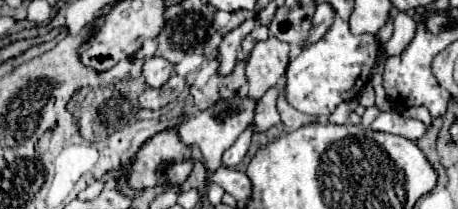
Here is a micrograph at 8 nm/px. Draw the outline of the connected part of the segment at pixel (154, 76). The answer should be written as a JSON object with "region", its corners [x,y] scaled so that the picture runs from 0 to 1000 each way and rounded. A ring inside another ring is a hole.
{"region":[[[352,273],[321,282],[312,311],[312,368],[325,416],[352,416],[378,349],[378,311]]]}

